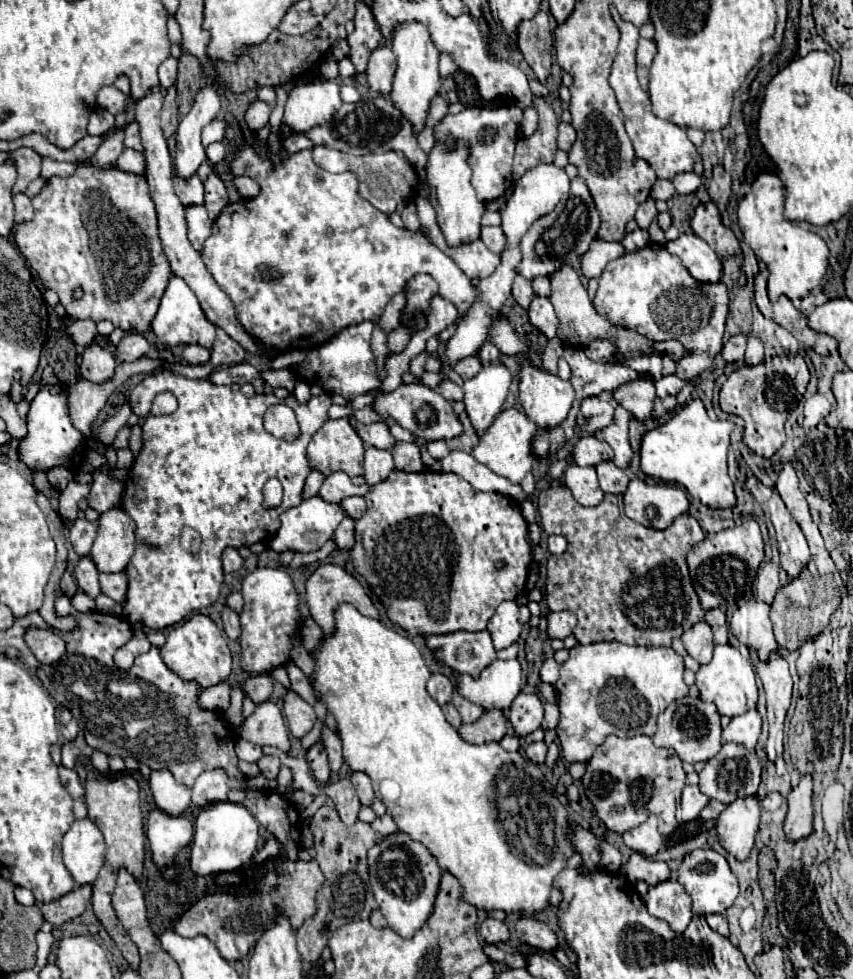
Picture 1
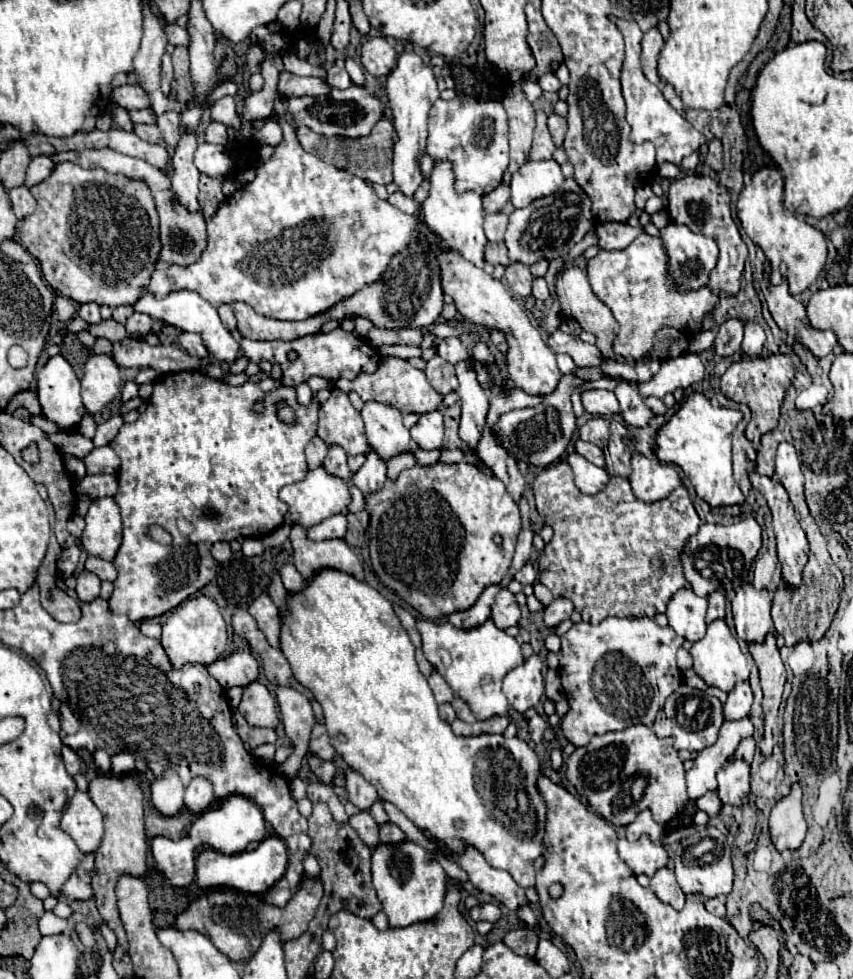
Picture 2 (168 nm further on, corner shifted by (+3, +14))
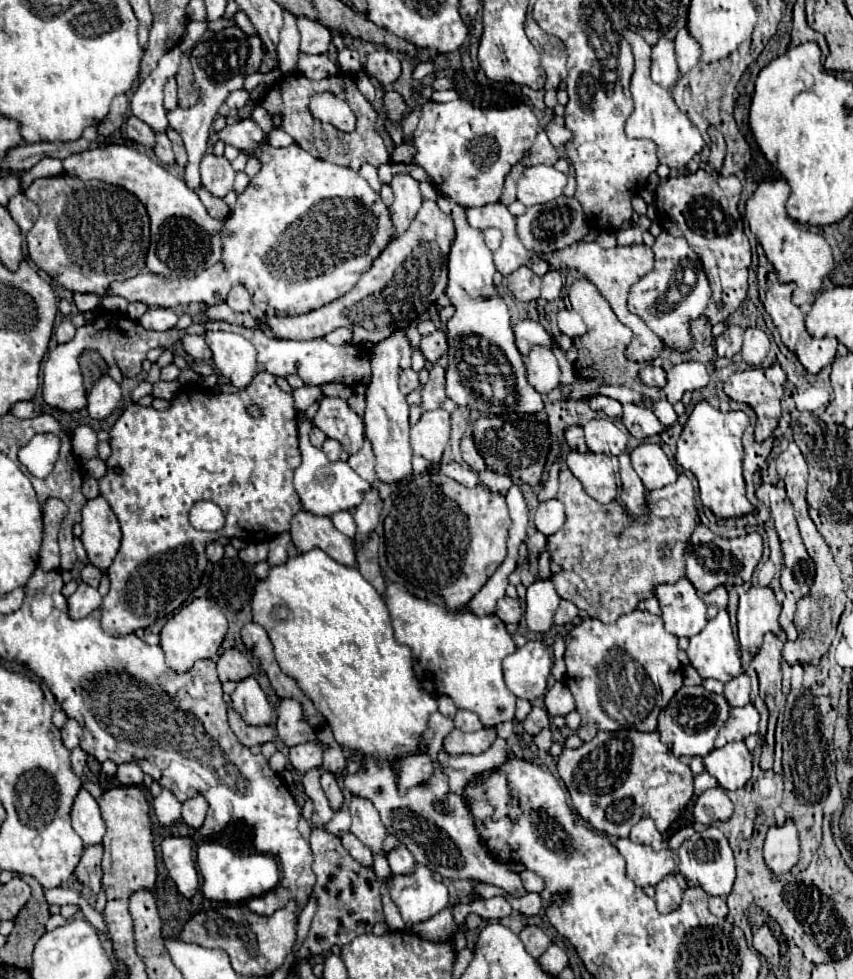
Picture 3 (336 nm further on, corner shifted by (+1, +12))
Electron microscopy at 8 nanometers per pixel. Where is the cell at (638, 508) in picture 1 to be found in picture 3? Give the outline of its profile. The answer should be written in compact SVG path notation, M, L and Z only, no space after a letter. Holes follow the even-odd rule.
M639 444L631 452L631 462L647 490L657 490L677 480L677 470L655 444Z

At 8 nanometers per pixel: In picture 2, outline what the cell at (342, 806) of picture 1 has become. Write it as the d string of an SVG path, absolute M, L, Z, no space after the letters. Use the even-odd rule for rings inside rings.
M367 811L360 812L349 817L348 823L357 831L359 838L365 842L365 846L373 848L379 840L379 827Z

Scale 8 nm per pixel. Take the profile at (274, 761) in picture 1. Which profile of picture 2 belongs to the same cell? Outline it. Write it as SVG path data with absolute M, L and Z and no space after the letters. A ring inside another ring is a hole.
M233 710L233 726L235 726L239 738L249 748L257 748L261 744L275 744L275 740L277 740L275 730L271 730L271 728L259 728L259 726L249 726L245 722L245 718L241 718L241 714L237 714L237 710Z

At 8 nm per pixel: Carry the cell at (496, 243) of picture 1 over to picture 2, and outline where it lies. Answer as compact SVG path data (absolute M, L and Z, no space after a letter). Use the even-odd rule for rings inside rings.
M501 212L487 214L483 228L485 228L485 236L489 242L503 242L503 234L507 228L507 216Z

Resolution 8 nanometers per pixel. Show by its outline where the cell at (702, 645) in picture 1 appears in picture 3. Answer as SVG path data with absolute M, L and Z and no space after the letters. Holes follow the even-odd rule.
M689 580L679 584L661 584L655 588L655 596L661 606L661 618L667 632L675 636L691 638L699 634L707 624L707 606Z

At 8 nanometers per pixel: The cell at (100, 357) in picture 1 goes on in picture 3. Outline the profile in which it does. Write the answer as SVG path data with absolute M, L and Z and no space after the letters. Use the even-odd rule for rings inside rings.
M105 374L93 384L93 388L89 392L87 412L89 412L91 418L103 420L103 418L107 418L113 412L113 408L117 406L119 400L121 400L119 382L115 382L109 374Z

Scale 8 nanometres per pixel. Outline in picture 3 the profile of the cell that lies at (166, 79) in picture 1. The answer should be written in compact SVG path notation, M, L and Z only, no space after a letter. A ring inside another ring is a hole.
M169 78L165 84L165 110L173 110L177 106L177 82Z

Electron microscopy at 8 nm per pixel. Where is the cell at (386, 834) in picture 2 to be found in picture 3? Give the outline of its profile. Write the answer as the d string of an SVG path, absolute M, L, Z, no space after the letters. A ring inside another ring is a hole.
M401 842L391 852L387 852L387 860L389 860L391 872L411 872L411 868L415 868L413 854Z

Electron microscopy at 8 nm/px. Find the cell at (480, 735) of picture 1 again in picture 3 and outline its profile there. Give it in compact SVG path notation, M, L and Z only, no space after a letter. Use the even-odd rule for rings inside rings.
M453 728L445 738L445 750L449 754L463 754L463 752L483 752L487 750L497 738L495 728L481 728L477 732L463 732Z

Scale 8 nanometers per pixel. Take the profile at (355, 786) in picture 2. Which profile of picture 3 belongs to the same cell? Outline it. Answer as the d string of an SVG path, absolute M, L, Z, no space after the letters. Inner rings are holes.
M353 796L351 804L351 832L367 846L371 848L371 852L383 852L383 840L385 840L385 826L379 818L379 812L375 810L375 806L361 796Z

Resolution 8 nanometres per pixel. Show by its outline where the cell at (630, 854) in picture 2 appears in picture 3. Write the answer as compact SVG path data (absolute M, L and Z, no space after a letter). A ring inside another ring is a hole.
M619 838L615 846L627 860L627 876L637 886L655 886L663 876L675 870L671 850L655 852L651 846L635 844L627 838Z

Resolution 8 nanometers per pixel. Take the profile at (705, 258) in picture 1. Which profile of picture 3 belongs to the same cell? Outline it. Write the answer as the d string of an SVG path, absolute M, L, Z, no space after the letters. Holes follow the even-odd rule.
M661 232L657 236L653 252L655 266L647 276L643 276L643 280L639 280L639 284L631 286L627 304L631 312L639 314L647 322L647 326L665 342L665 346L687 350L691 348L689 322L705 312L711 298L711 288L703 272L703 264L685 238L673 236L669 232Z

